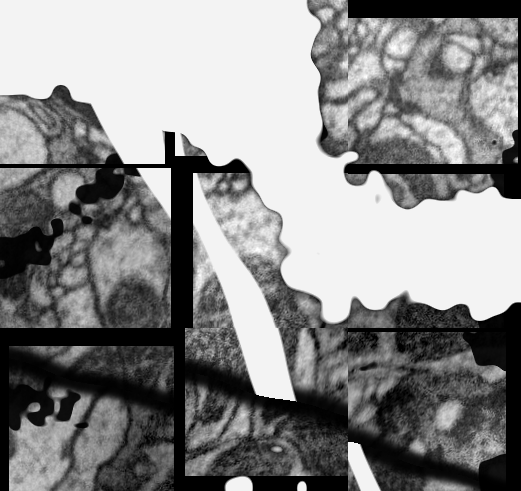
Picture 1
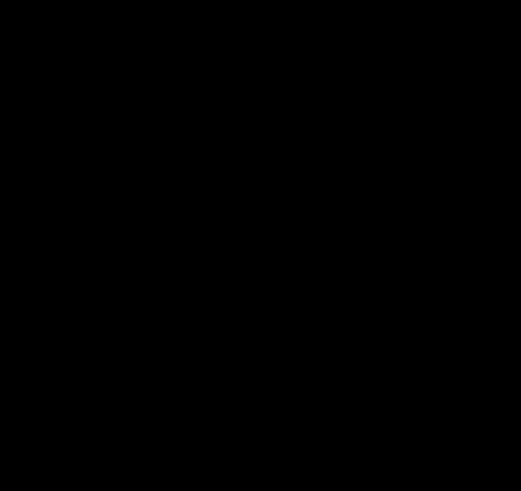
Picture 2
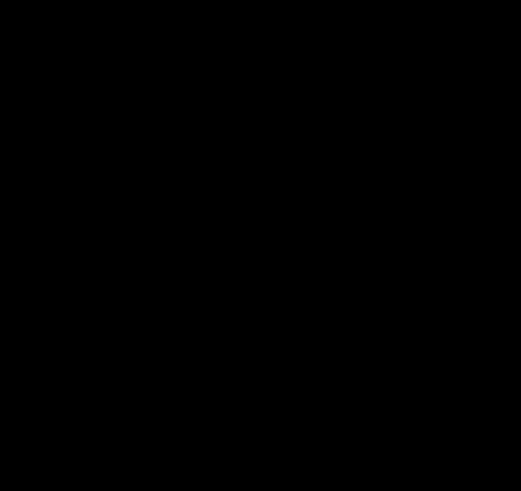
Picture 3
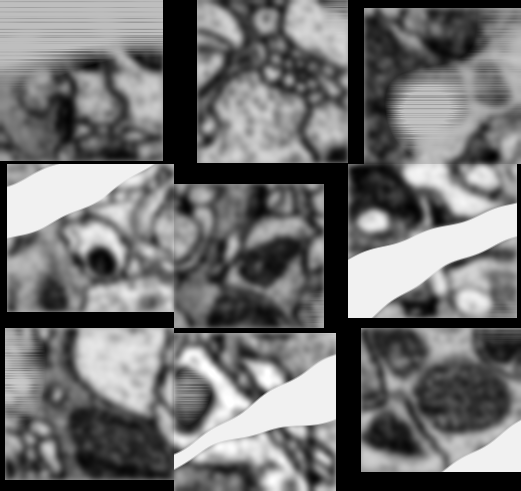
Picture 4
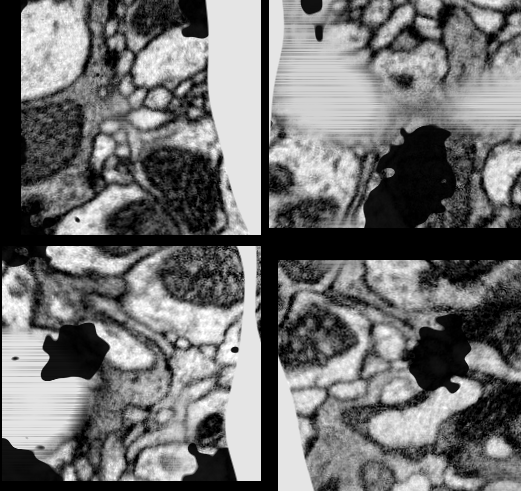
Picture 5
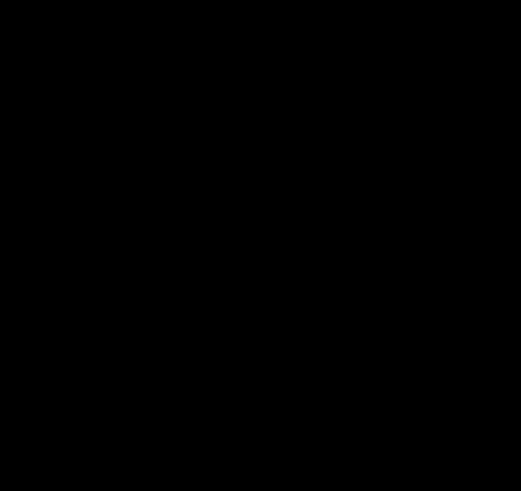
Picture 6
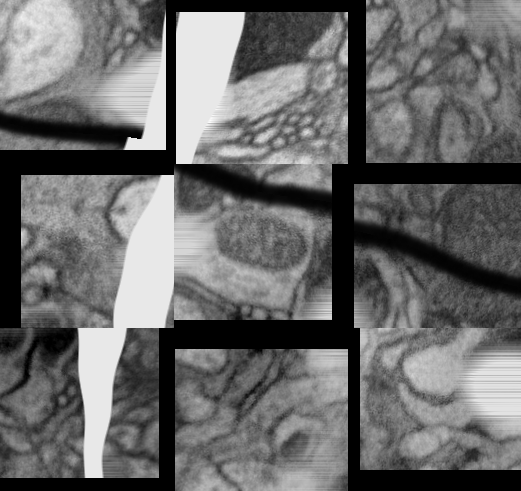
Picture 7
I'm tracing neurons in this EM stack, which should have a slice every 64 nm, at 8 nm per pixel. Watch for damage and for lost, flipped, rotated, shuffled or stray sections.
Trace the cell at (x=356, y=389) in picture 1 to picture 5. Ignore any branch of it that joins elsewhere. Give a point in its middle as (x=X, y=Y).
(x=323, y=345)

